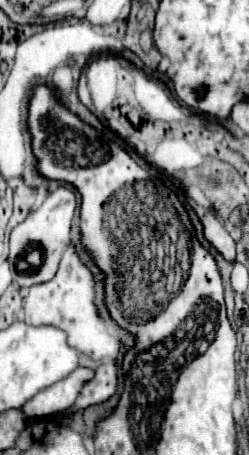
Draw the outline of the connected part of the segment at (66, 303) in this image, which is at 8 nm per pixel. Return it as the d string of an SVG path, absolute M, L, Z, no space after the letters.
M74 247L64 251L58 273L52 281L30 287L30 293L24 299L24 321L28 325L52 325L62 329L68 335L68 345L94 361L114 359L120 349L120 341L112 335L94 307L94 277L84 267Z

